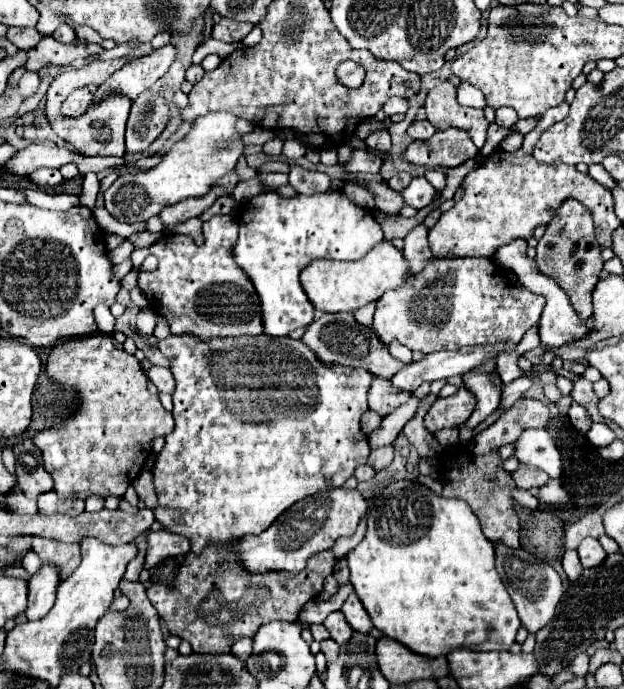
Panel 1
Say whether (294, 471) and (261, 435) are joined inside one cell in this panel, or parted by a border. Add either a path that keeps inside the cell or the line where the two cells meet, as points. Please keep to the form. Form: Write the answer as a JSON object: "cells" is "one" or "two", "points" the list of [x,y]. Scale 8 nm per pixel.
{"cells":"one","points":[[280,440]]}

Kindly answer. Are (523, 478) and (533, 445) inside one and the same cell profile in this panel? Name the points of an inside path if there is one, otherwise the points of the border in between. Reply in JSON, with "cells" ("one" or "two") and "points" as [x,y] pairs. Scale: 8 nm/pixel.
{"cells":"two","points":[[520,465],[540,468],[541,470],[543,470],[543,472],[546,472],[549,475],[550,479]]}

